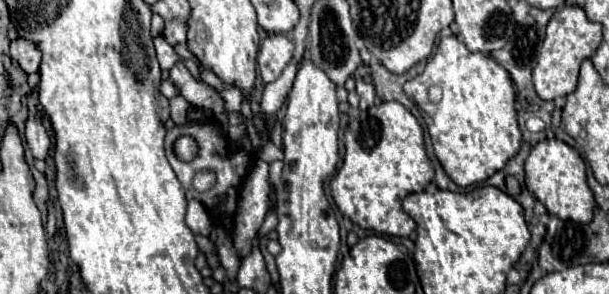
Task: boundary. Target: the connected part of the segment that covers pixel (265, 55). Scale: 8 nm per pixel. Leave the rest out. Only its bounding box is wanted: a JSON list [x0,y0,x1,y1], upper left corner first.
[258,34,294,82]

